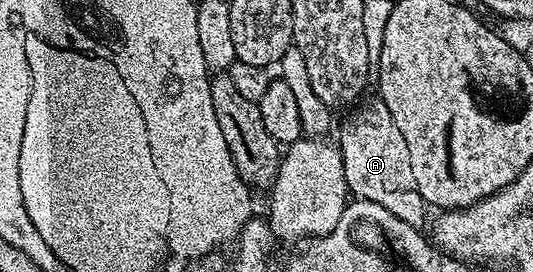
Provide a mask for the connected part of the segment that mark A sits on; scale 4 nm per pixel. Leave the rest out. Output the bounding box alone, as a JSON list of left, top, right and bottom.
[338,94,428,231]

